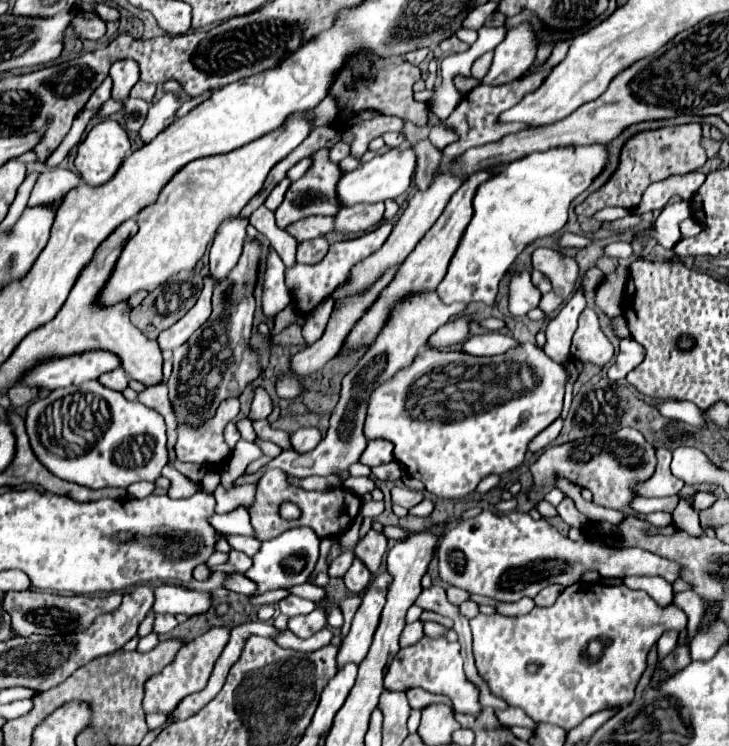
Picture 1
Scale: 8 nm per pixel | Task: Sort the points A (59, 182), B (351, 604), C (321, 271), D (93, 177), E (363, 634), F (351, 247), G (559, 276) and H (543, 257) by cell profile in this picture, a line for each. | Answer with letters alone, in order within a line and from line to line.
A
B
C F
D
E
G H

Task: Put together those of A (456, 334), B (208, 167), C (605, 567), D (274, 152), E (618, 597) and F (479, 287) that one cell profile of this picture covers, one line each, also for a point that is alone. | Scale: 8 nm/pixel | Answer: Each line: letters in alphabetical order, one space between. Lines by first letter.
A
B D
C
E
F

